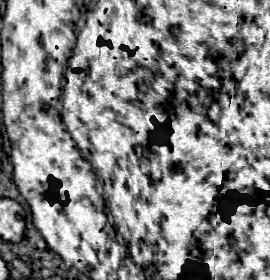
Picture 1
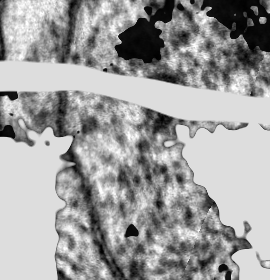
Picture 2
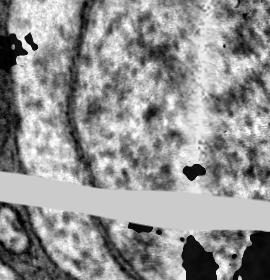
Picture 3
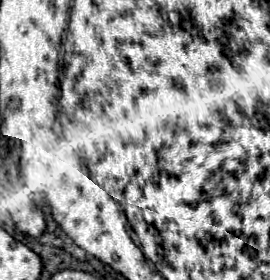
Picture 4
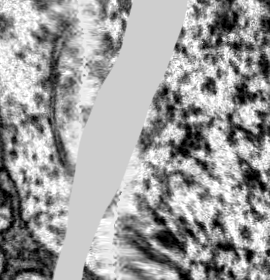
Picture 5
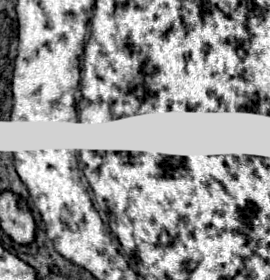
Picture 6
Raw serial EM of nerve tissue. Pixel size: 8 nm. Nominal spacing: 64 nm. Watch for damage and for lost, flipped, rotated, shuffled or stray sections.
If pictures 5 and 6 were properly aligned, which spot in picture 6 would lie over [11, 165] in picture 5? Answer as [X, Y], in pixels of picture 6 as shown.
[20, 170]

